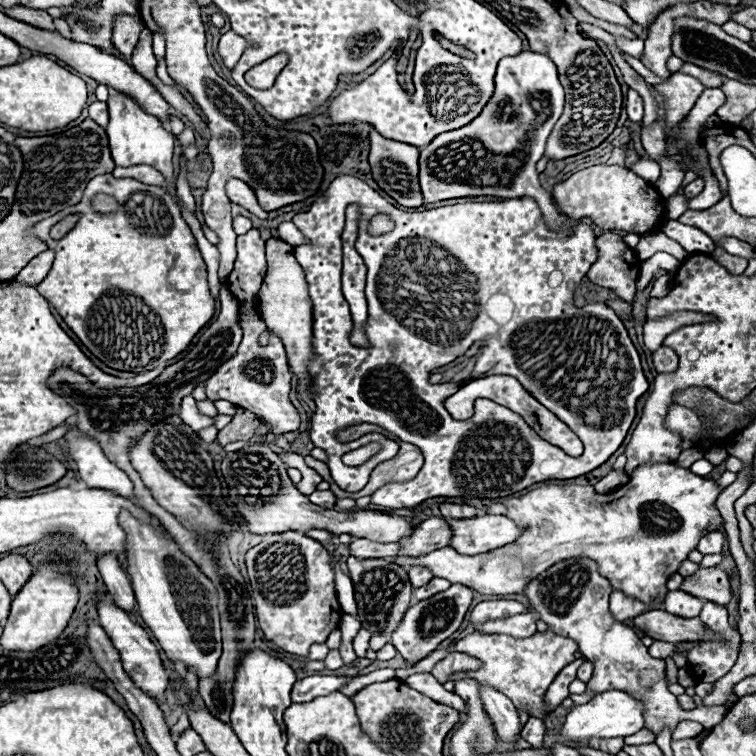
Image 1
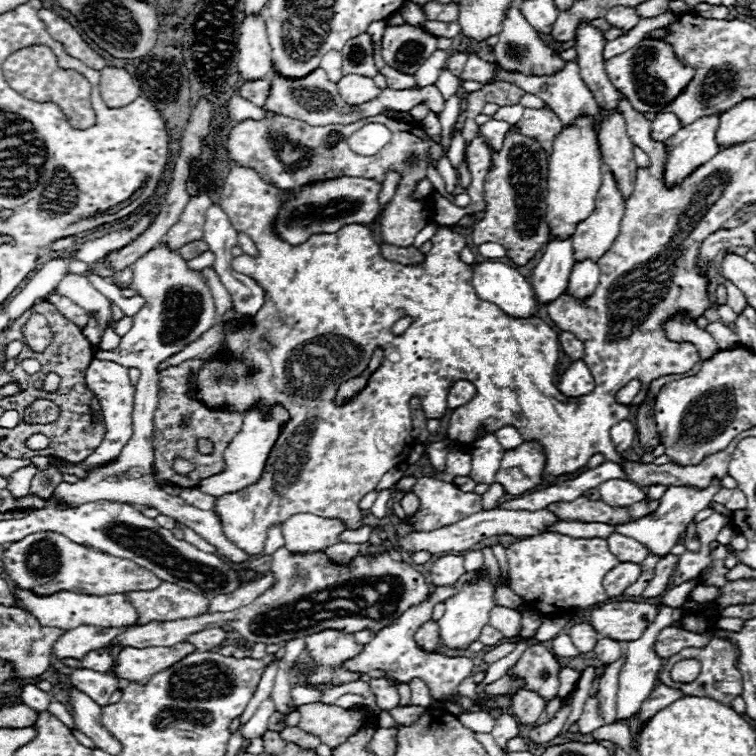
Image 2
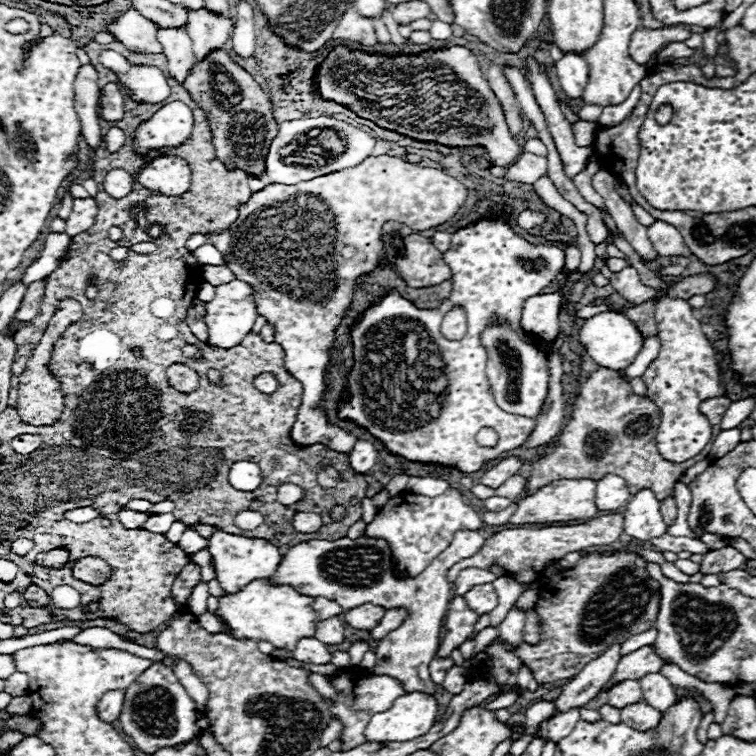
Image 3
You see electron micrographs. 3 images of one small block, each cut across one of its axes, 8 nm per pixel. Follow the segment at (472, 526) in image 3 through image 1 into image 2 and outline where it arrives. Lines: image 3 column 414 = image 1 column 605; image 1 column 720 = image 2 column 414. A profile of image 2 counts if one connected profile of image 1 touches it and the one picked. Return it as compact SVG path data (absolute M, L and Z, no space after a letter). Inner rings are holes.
M420 478L412 490L420 498L420 510L406 522L418 532L432 532L436 528L456 524L458 520L482 510L482 496L462 492L452 482Z

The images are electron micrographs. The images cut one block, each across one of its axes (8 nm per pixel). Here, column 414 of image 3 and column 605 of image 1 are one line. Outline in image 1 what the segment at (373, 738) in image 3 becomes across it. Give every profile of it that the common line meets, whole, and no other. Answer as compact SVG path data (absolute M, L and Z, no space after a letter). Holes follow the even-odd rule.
M608 690L594 696L588 704L572 708L562 726L562 736L566 742L586 742L590 738L624 738L632 736L644 728L644 704L622 690Z

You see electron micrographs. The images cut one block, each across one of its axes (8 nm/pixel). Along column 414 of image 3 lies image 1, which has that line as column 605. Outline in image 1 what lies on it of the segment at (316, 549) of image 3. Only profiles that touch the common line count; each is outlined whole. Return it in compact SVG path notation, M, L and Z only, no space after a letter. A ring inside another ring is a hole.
M570 558L554 564L542 576L532 580L524 594L528 596L532 608L540 618L560 636L568 636L578 642L580 652L586 660L594 664L594 676L588 682L588 690L598 694L610 688L622 688L632 696L638 696L646 704L646 728L658 734L664 726L674 730L680 720L698 720L702 726L712 728L728 712L726 706L702 706L694 710L682 710L676 702L676 696L668 692L666 684L666 666L662 660L650 658L646 646L636 636L636 632L610 616L608 596L612 584L598 572L594 560L588 558Z

